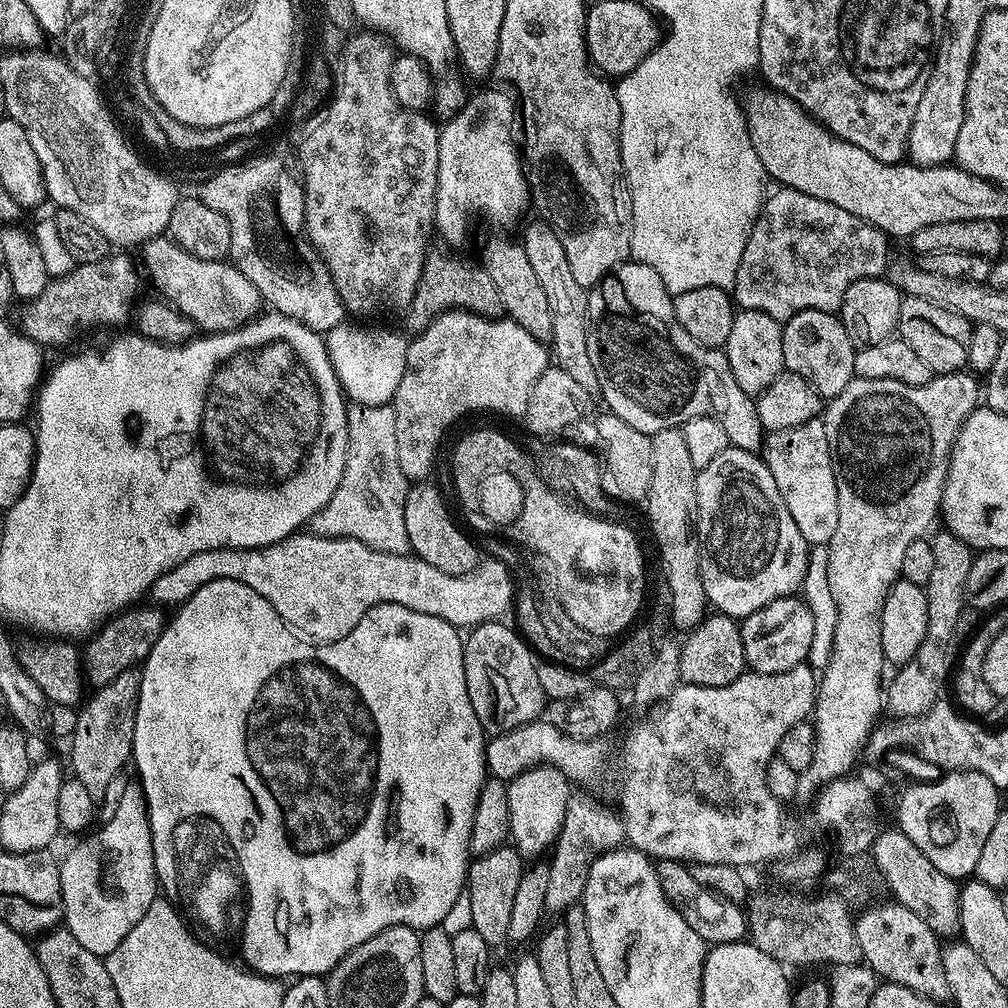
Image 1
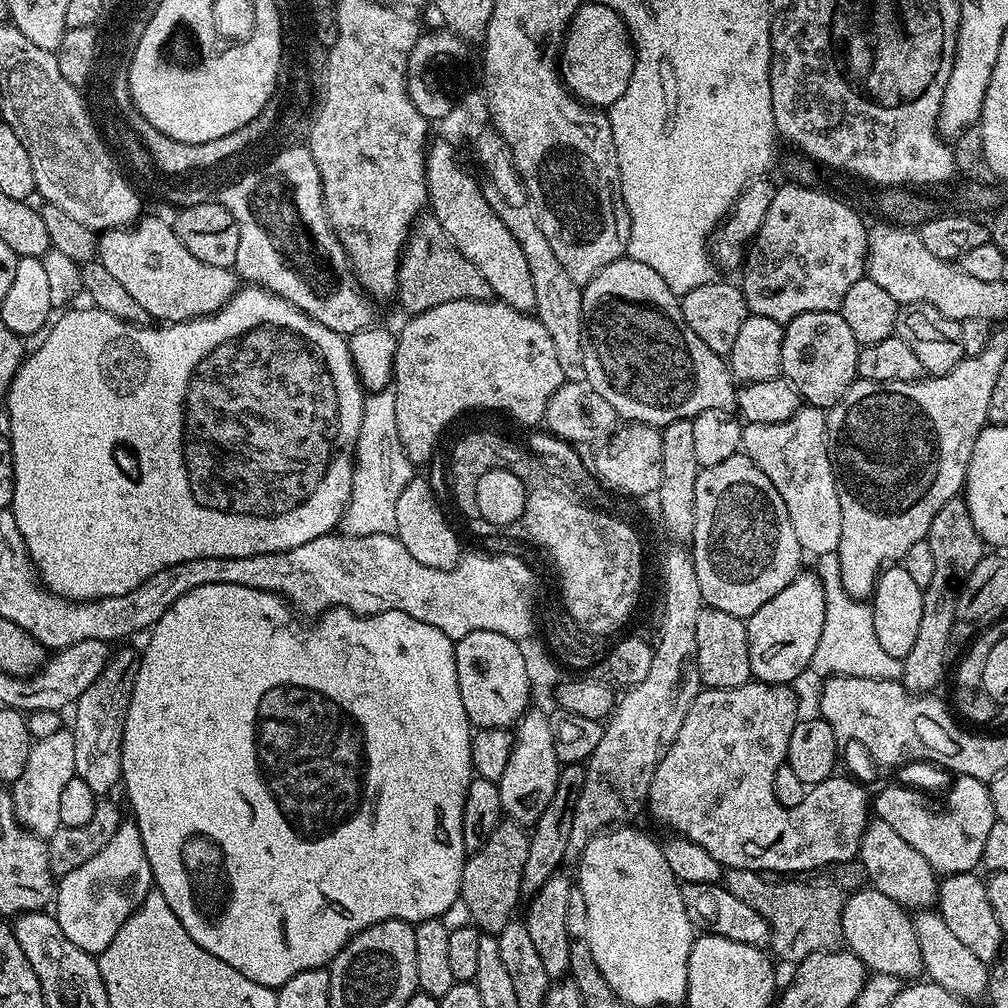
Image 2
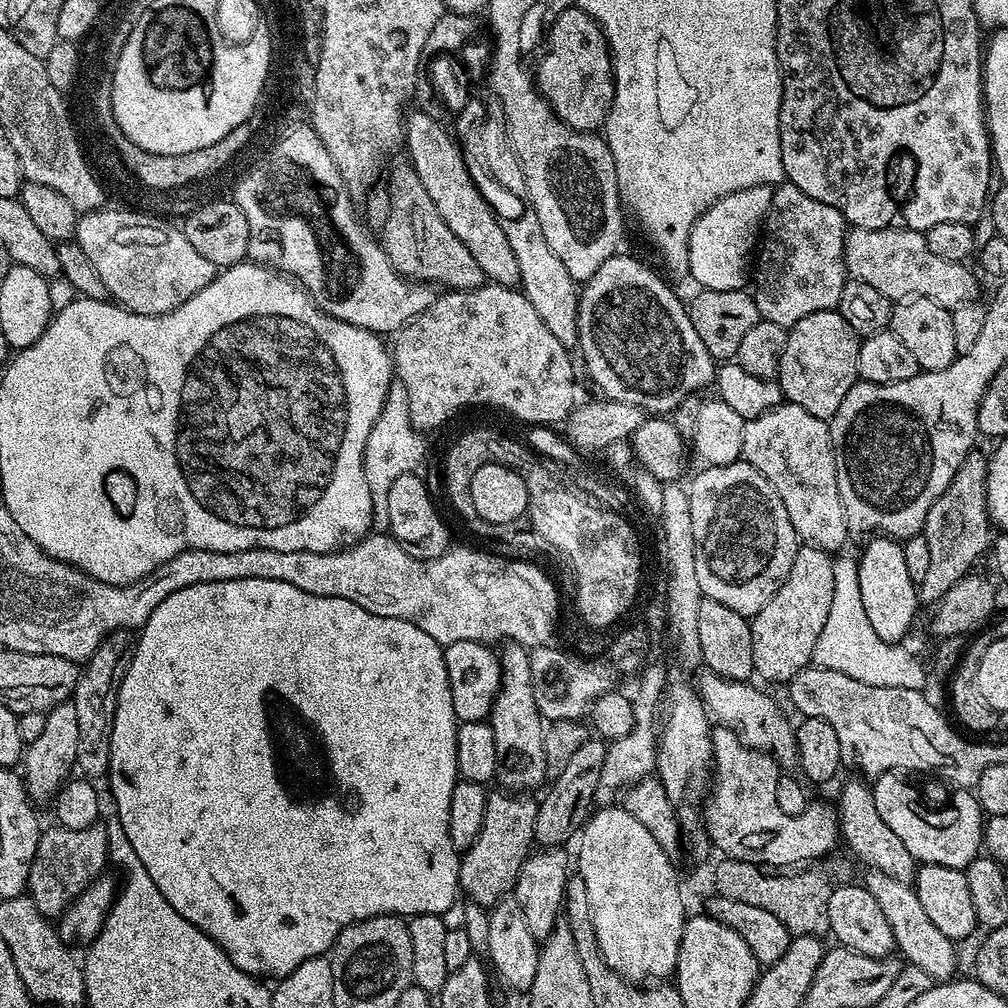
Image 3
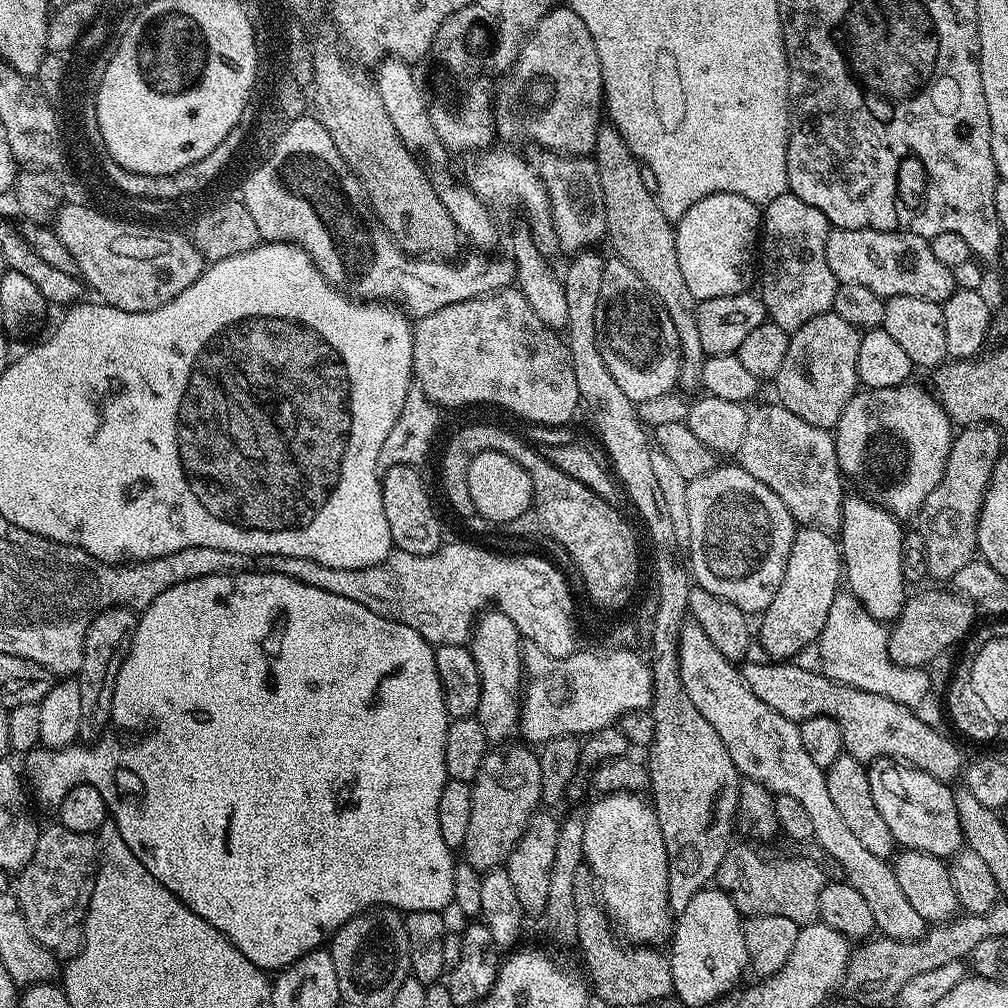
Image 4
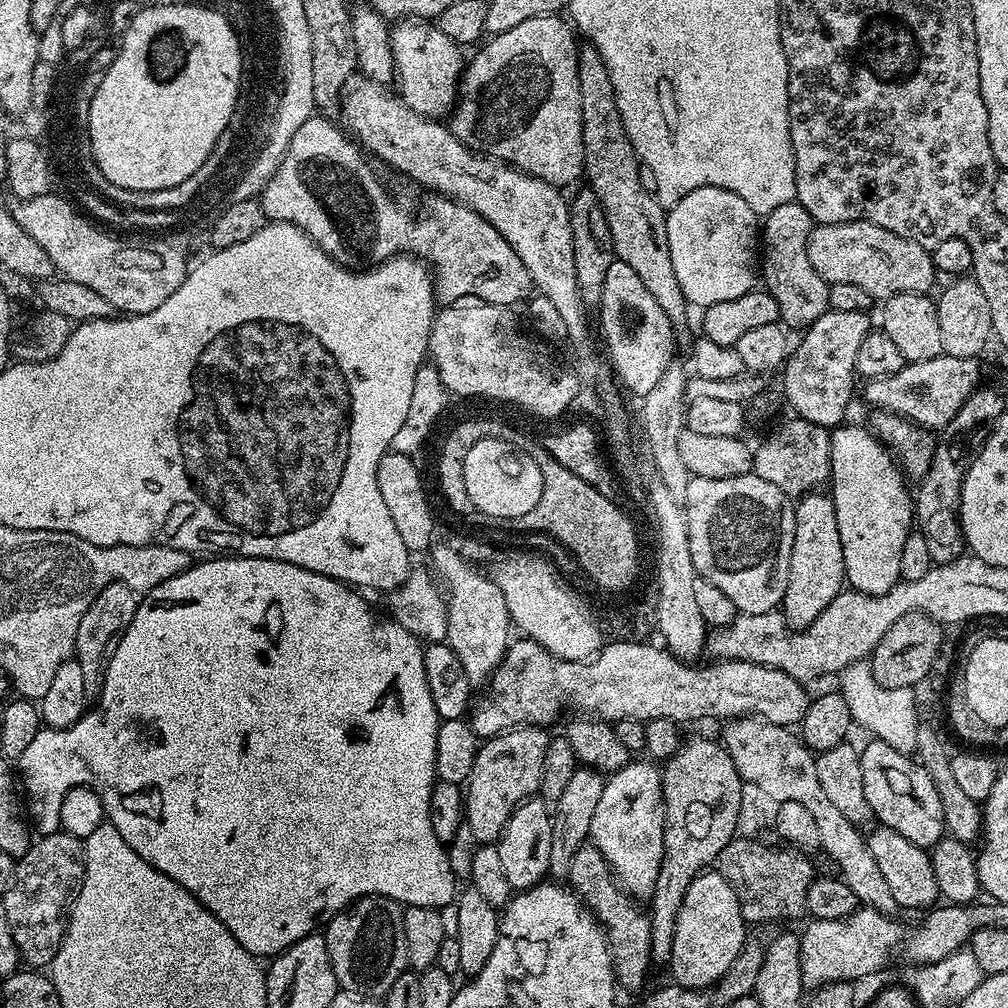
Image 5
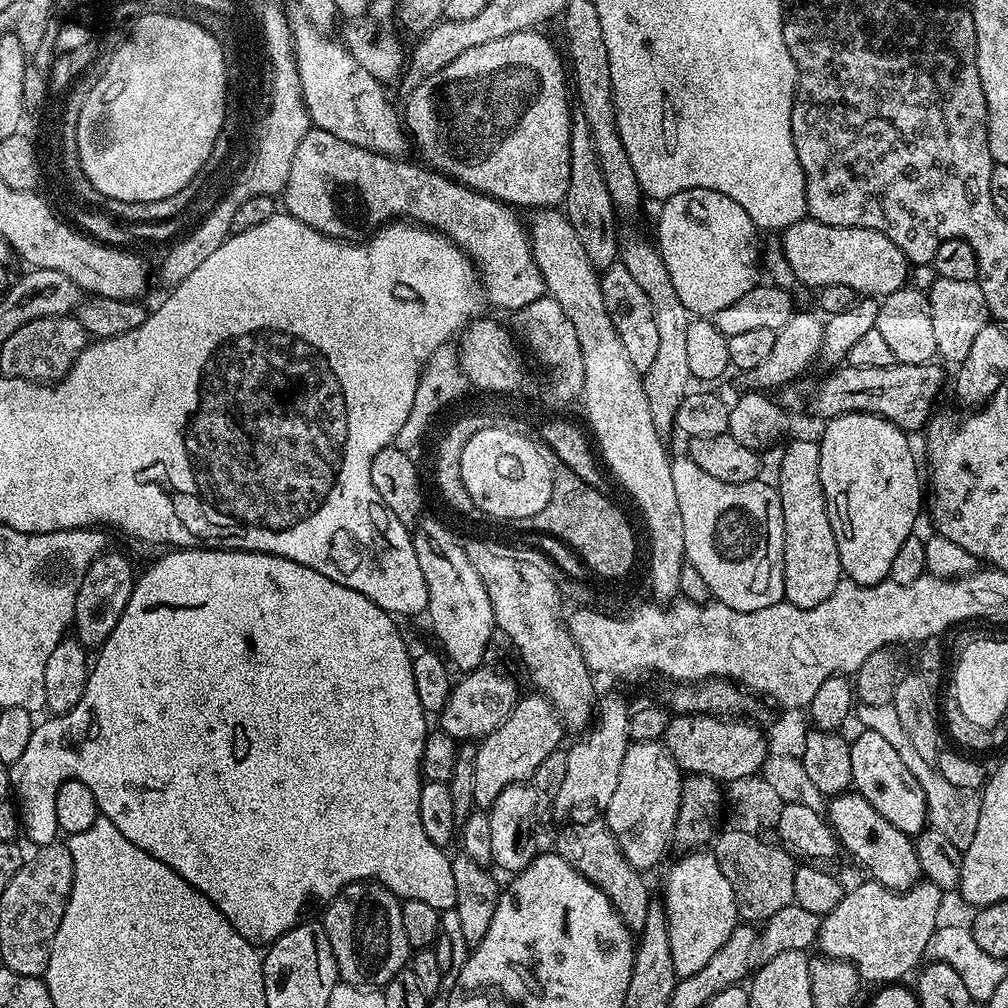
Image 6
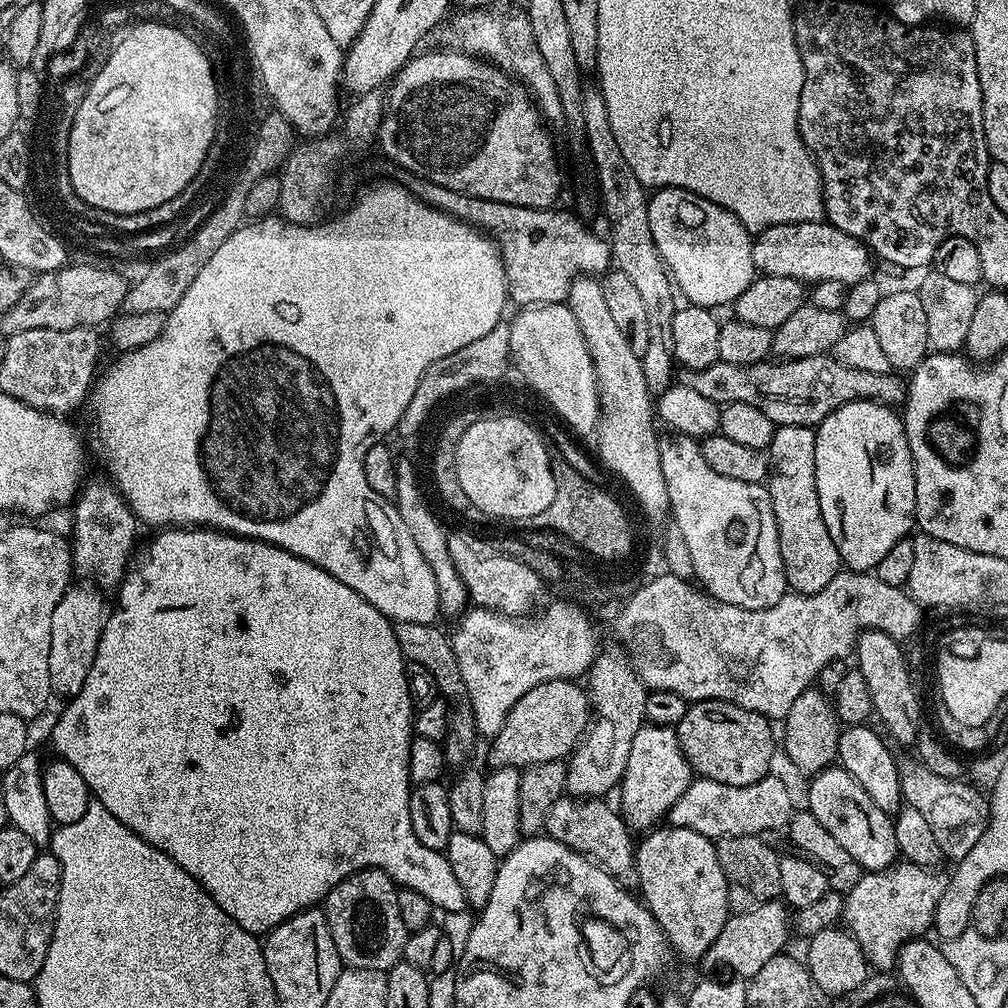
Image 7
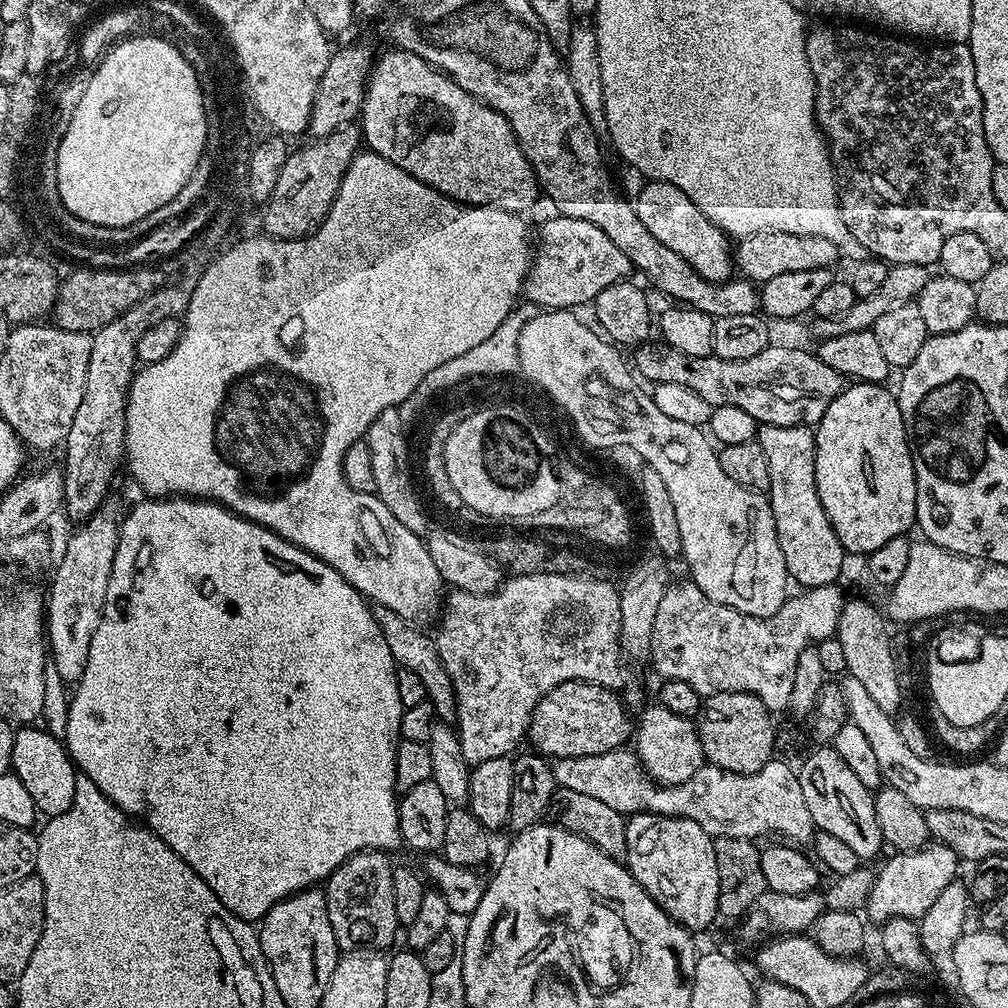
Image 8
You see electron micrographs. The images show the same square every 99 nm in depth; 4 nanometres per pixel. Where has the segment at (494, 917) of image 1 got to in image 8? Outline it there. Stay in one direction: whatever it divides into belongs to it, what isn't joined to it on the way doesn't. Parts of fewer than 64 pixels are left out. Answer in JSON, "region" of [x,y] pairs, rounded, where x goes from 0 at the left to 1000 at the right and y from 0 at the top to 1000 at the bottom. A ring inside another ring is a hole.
{"region":[[[566,675],[550,681],[550,685],[543,687],[528,705],[523,737],[528,737],[535,749],[552,754],[601,748],[622,739],[629,730],[629,710],[620,695],[611,689],[608,684],[580,675]]]}

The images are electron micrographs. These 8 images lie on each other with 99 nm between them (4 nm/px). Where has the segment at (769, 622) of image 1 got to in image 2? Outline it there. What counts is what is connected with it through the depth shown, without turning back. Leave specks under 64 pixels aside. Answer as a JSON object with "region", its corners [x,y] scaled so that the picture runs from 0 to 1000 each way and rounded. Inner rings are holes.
{"region":[[[798,565],[787,573],[784,581],[760,601],[741,612],[742,648],[747,672],[756,679],[785,680],[799,666],[803,666],[812,633],[815,633],[815,617],[819,617],[817,583],[809,566]]]}

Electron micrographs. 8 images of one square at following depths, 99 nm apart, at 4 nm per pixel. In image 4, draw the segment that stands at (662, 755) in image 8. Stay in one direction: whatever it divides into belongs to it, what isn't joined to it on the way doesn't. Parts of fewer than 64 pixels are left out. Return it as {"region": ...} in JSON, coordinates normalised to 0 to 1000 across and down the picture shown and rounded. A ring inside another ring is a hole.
{"region":[[[605,786],[596,791],[578,807],[579,856],[593,878],[597,900],[610,924],[631,938],[654,938],[654,933],[664,932],[669,907],[663,902],[661,835],[657,835],[650,801],[629,786]]]}

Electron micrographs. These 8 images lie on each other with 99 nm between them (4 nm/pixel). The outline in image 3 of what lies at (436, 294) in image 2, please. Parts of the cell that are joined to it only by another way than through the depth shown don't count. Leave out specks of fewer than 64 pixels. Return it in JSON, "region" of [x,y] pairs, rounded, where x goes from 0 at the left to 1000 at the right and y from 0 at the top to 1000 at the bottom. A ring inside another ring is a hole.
{"region":[[[400,162],[391,164],[385,175],[385,211],[381,214],[381,227],[375,230],[375,237],[390,268],[403,278],[426,284],[438,282],[440,288],[461,290],[475,286],[482,278],[478,264],[470,260],[454,232],[438,220],[435,204],[427,200],[427,192],[423,192],[423,185],[419,185],[408,162]]]}

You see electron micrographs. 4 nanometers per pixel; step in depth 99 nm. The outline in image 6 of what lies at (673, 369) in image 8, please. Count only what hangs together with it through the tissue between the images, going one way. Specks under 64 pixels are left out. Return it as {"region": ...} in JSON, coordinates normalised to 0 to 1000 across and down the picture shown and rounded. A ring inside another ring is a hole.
{"region":[[[932,360],[890,361],[883,363],[830,364],[818,377],[811,381],[790,379],[779,384],[772,396],[783,410],[799,405],[806,413],[824,415],[838,409],[862,409],[896,425],[902,431],[916,426],[927,412],[929,396],[937,385],[937,369]],[[926,404],[926,405],[925,405]]]}

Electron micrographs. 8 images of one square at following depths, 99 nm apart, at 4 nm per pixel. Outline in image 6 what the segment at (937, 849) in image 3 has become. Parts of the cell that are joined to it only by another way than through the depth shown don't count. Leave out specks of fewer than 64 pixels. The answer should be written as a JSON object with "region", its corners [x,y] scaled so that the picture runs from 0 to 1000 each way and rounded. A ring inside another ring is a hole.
{"region":[[[862,722],[850,725],[849,734],[844,735],[843,764],[848,785],[852,786],[883,819],[891,819],[899,828],[906,831],[913,828],[921,817],[919,792],[915,788],[915,780],[911,780],[911,772],[899,764],[899,756],[891,752],[887,740],[875,732],[875,728],[867,728]]]}

